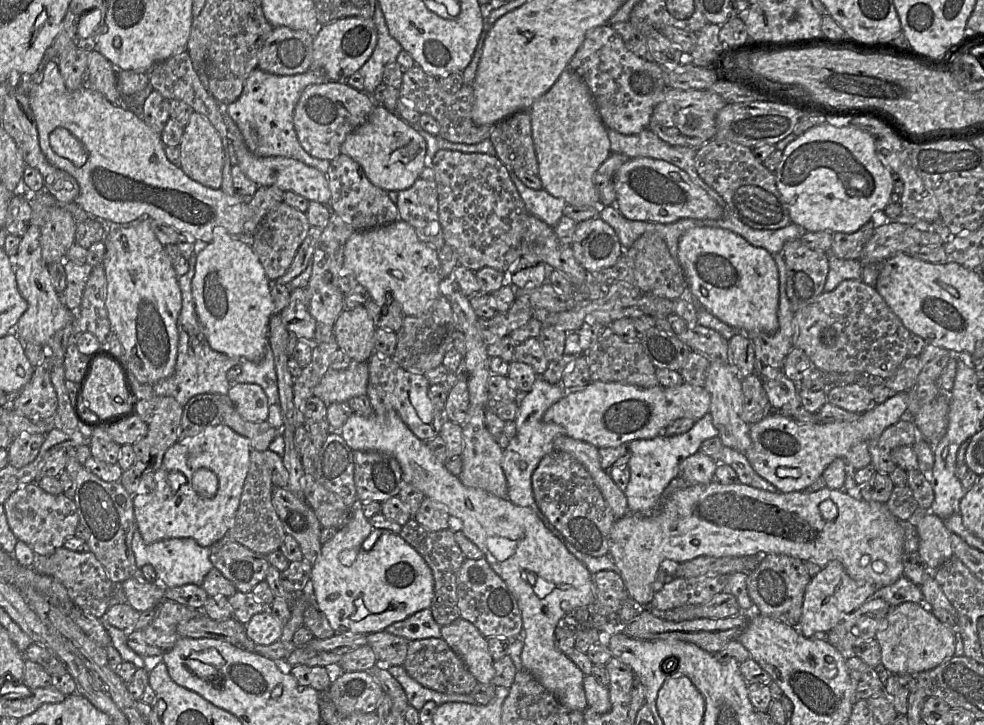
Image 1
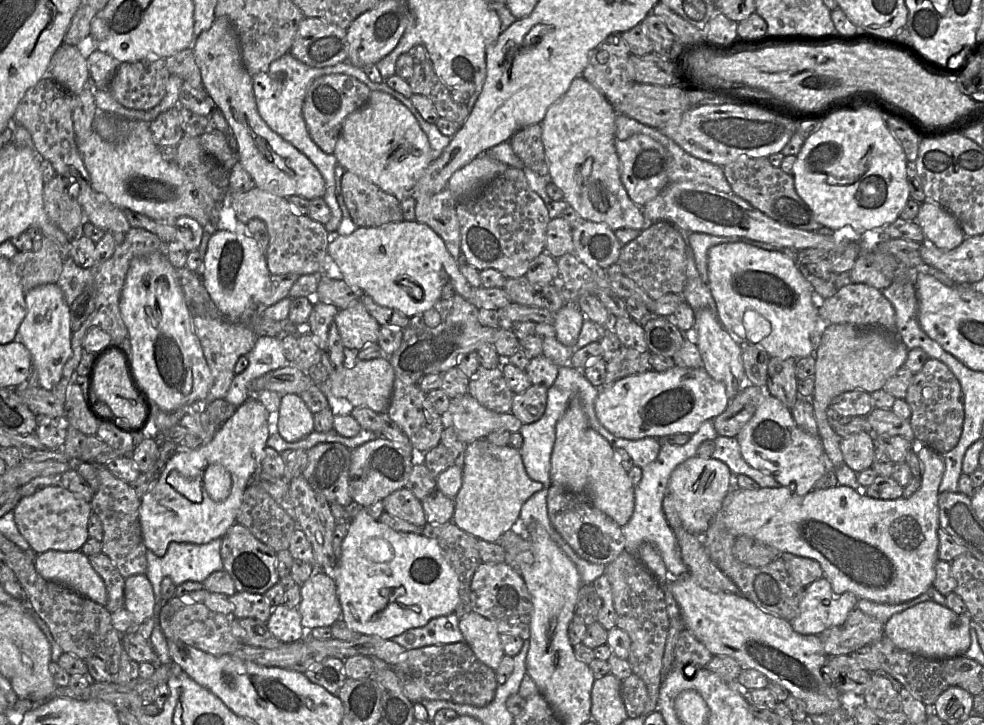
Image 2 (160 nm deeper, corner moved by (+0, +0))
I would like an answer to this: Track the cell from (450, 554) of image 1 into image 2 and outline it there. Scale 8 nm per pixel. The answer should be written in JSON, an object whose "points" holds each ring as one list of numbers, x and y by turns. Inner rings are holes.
{"points":[[453,522,426,524,422,535,435,540,459,577,460,601,454,614,460,619,472,612,470,587,472,578,483,563,478,551,479,539,466,533]]}

